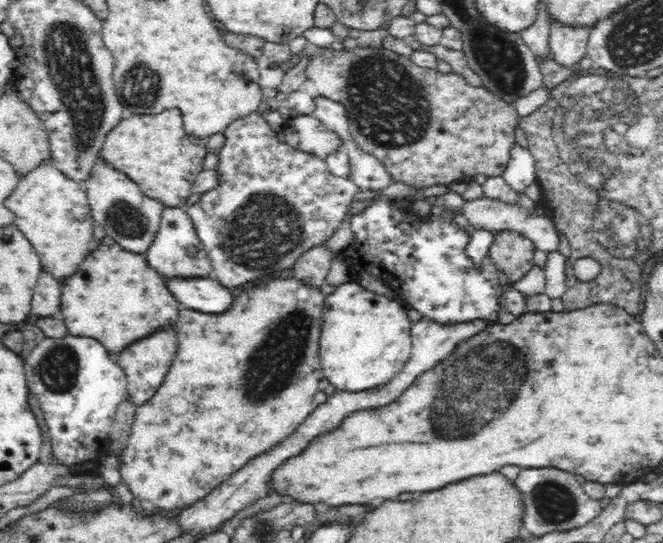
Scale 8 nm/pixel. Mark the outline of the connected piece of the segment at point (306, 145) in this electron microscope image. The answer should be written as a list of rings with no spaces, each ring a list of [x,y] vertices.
[[[294,114],[282,132],[286,144],[324,160],[344,146],[341,137],[313,115]]]

